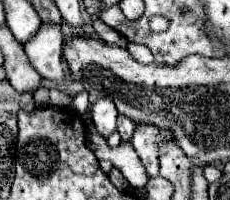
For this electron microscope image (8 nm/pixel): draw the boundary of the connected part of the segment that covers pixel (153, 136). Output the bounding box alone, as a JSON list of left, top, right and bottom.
[131,123,171,177]

